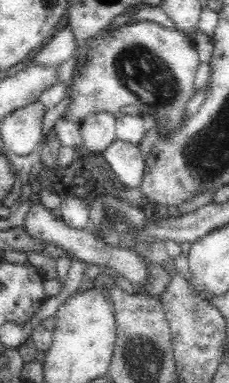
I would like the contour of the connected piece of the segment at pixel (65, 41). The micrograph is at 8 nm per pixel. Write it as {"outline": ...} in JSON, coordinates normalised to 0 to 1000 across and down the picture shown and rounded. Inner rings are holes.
{"outline":[[[301,60],[258,73],[253,84],[188,115],[183,131],[144,151],[144,170],[183,175],[253,175],[328,144],[332,97]]]}

